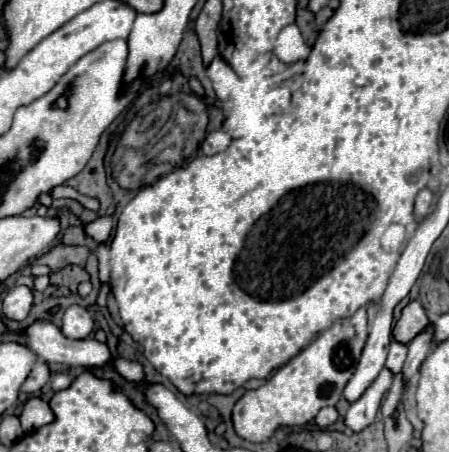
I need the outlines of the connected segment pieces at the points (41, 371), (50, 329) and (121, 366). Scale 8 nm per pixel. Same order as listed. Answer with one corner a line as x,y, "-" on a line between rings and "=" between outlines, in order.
38,360
38,364
32,368
32,372
28,374
28,378
24,380
22,384
22,392
26,394
32,394
32,392
38,392
50,378
50,370
48,370
48,364
44,360
=
34,320
22,334
30,338
30,348
48,364
60,362
70,366
96,368
110,358
106,344
98,342
96,338
70,340
50,320
=
118,358
114,362
116,370
126,378
126,380
134,380
134,382
140,382
144,378
144,372
142,372
142,366
138,362
130,362
130,360
124,360
124,358

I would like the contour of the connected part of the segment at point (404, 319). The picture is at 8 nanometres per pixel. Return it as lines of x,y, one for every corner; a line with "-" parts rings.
410,300
394,325
394,340
400,344
410,344
410,340
424,332
428,326
430,320
426,318
426,310
422,308
422,304
418,300

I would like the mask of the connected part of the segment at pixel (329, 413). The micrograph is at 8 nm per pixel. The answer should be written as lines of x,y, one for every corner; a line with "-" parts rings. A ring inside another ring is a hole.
324,408
324,410
320,410
320,414
316,416
316,424
320,426
320,428
328,428
330,424
334,424
336,422
336,418
338,418
338,412
336,412
336,408

